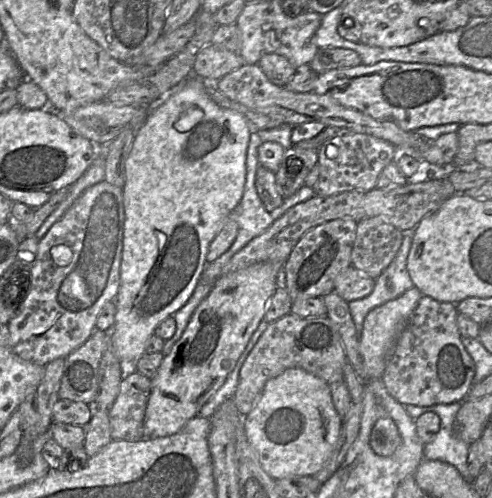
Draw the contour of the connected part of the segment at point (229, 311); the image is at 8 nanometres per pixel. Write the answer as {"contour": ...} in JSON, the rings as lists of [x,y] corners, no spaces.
{"contour":[[[260,262],[216,281],[151,379],[144,419],[145,438],[170,436],[180,431],[223,385],[264,319],[270,299],[282,282],[283,267],[284,264]]]}

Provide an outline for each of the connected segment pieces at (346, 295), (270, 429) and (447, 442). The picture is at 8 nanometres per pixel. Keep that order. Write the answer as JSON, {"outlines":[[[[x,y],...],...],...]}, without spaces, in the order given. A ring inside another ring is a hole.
{"outlines":[[[[350,266],[334,281],[334,292],[347,302],[362,299],[373,291],[375,279]]],[[[290,368],[270,379],[254,408],[243,418],[250,445],[256,451],[264,471],[274,480],[295,476],[314,476],[331,456],[340,435],[342,418],[334,407],[329,385],[315,375]]],[[[461,402],[427,407],[407,405],[405,409],[414,420],[427,412],[433,412],[440,418],[437,435],[423,447],[423,460],[438,460],[451,464],[465,480],[473,482],[474,479],[470,476],[467,465],[470,445],[454,433],[454,422],[460,407]]]]}

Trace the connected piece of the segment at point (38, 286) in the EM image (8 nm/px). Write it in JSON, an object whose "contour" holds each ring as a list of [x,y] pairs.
{"contour":[[[103,180],[86,189],[74,202],[74,204],[65,212],[65,214],[52,225],[45,236],[40,239],[35,260],[30,270],[28,271],[30,277],[29,286],[26,289],[26,294],[25,289],[23,289],[23,292],[20,296],[21,303],[17,308],[16,315],[8,322],[9,343],[16,355],[24,360],[45,367],[49,362],[55,359],[66,358],[71,352],[81,346],[92,335],[96,328],[96,320],[100,311],[106,303],[115,300],[119,290],[124,218],[123,188],[114,186]]]}

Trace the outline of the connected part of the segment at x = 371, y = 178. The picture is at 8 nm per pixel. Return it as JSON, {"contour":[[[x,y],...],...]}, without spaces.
{"contour":[[[337,129],[318,149],[320,175],[313,189],[315,195],[333,196],[350,191],[369,191],[376,188],[382,170],[397,159],[399,149],[381,138],[352,131]]]}

